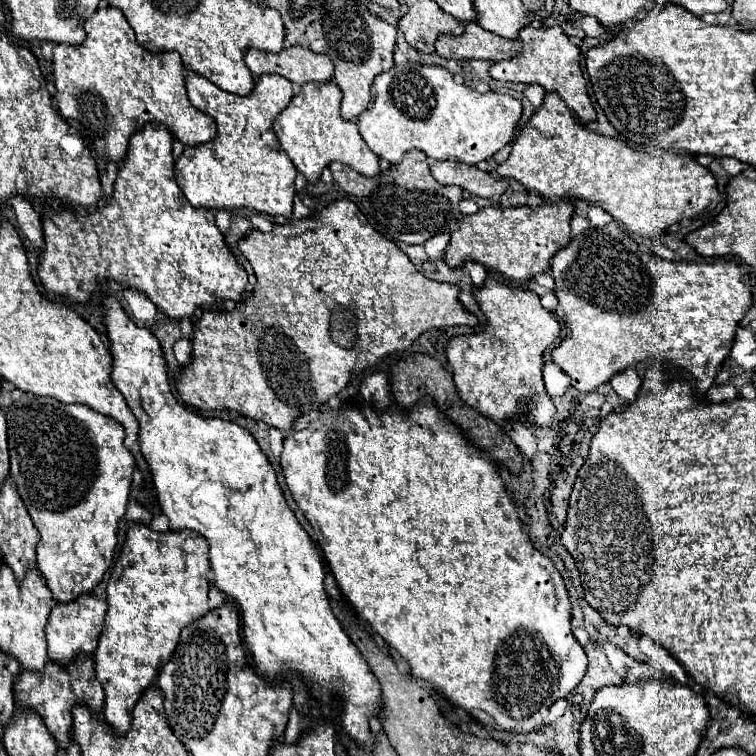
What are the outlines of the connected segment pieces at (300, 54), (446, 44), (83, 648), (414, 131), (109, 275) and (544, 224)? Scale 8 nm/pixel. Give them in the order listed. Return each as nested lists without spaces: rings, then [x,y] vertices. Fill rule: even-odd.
[[[301,45],[283,49],[281,53],[249,49],[245,63],[255,77],[277,73],[297,85],[325,83],[333,79],[333,63],[329,61],[329,57],[313,53]]]
[[[469,23],[459,37],[441,35],[435,43],[435,53],[443,59],[485,59],[495,63],[517,57],[521,47],[519,39],[503,39],[481,29],[477,23]]]
[[[81,595],[77,603],[57,603],[49,615],[47,623],[47,643],[49,643],[49,659],[59,663],[61,667],[71,665],[80,653],[93,655],[97,649],[99,633],[103,631],[103,619],[107,613],[107,603],[97,595]]]
[[[393,67],[375,77],[371,91],[373,99],[357,119],[359,133],[367,147],[391,165],[397,165],[411,149],[419,149],[435,161],[477,165],[511,143],[519,129],[521,103],[517,99],[493,91],[483,95],[467,85],[457,85],[443,67]]]
[[[145,123],[145,127],[141,131],[137,131],[131,141],[129,141],[129,151],[125,161],[119,167],[119,175],[115,181],[115,189],[113,189],[113,201],[111,203],[101,203],[97,207],[97,211],[93,213],[85,213],[81,215],[79,211],[71,211],[71,209],[51,209],[49,205],[43,209],[43,235],[45,235],[45,251],[43,251],[43,261],[39,265],[39,279],[45,287],[47,293],[53,295],[61,295],[67,297],[73,303],[89,303],[93,293],[99,287],[99,279],[113,279],[117,283],[121,283],[127,289],[135,289],[139,293],[143,293],[147,299],[151,299],[155,303],[155,307],[159,311],[163,311],[169,319],[193,319],[195,317],[195,309],[199,307],[207,307],[213,305],[217,301],[217,297],[229,299],[229,301],[239,301],[245,293],[245,285],[247,285],[247,273],[245,269],[239,267],[237,259],[231,255],[231,251],[225,245],[225,239],[221,235],[221,231],[215,225],[215,215],[211,211],[205,209],[193,209],[191,203],[185,199],[185,195],[181,195],[181,189],[175,183],[175,175],[173,175],[173,155],[171,155],[171,145],[173,145],[173,135],[167,131],[167,127],[163,123]]]
[[[543,203],[539,207],[485,207],[475,215],[465,217],[461,227],[451,233],[449,247],[445,249],[445,263],[451,269],[463,267],[467,261],[481,263],[483,267],[505,275],[515,283],[527,283],[535,275],[549,269],[551,257],[569,245],[569,221],[575,209],[571,203],[561,205]]]

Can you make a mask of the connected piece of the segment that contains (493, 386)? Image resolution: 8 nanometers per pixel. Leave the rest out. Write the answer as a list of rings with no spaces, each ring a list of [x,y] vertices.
[[[487,275],[483,287],[475,287],[475,299],[487,315],[487,327],[481,333],[461,335],[449,341],[447,359],[453,367],[453,379],[459,397],[493,419],[499,427],[523,421],[525,425],[551,427],[555,405],[543,385],[543,351],[559,337],[559,321],[541,307],[541,301],[529,289],[505,285]]]

